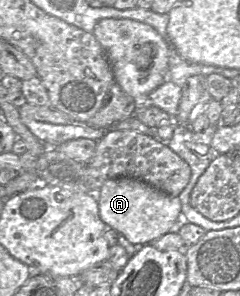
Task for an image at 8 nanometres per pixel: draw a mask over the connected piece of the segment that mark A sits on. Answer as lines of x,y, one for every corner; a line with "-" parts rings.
127,177
108,179
95,195
97,195
99,217
107,228
116,230
135,246
152,243
168,232
178,232
180,225
186,223
181,219
181,203
178,197
166,194
142,180

